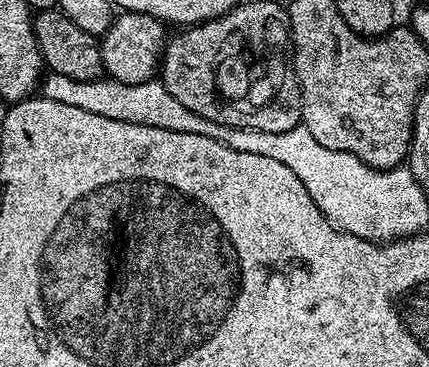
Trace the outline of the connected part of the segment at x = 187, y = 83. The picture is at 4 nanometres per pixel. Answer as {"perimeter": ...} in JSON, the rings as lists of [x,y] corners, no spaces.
{"perimeter":[[[212,19],[204,23],[185,28],[184,31],[165,42],[158,69],[160,80],[177,101],[182,101],[190,113],[198,113],[198,117],[212,118],[216,114],[216,95],[212,95],[212,63],[216,63],[216,51],[220,51],[220,35],[224,35],[224,27],[212,27]]]}

